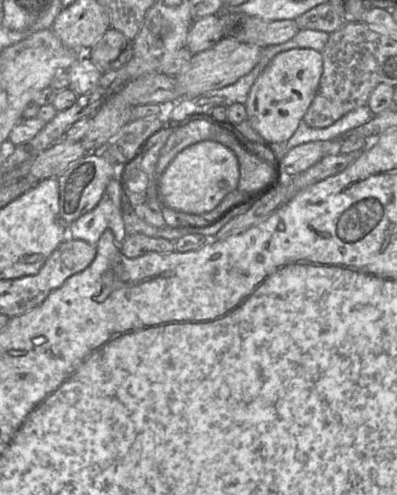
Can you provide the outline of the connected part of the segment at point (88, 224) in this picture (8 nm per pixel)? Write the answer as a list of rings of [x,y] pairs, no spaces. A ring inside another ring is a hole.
[[[112,178],[97,206],[68,225],[68,237],[87,241],[96,247],[103,232],[110,229],[117,244],[121,244],[127,236],[122,217],[121,188],[119,178]]]

